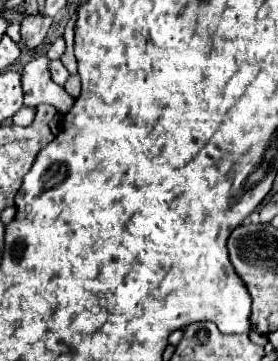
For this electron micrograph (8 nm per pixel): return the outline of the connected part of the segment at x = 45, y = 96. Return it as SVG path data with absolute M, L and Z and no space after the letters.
M41 55L39 59L33 59L25 65L21 83L25 93L25 105L37 107L41 103L53 105L59 113L67 113L73 107L73 97L65 91L65 87L59 87L49 73L51 59L47 55Z

